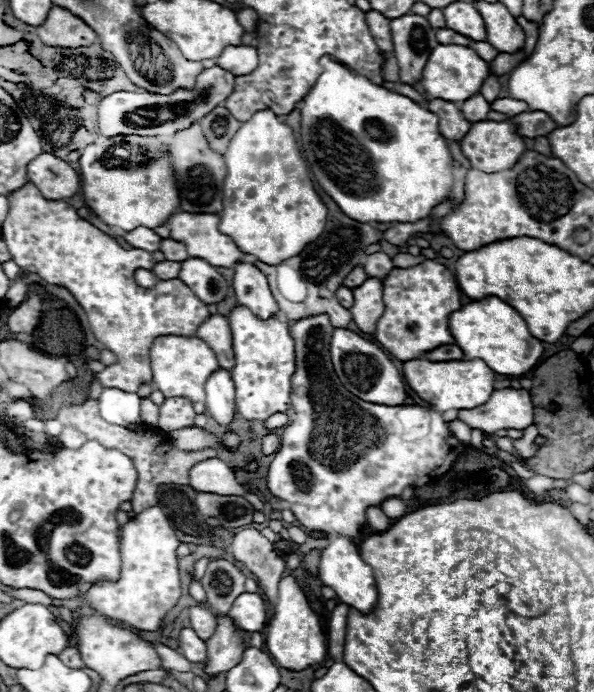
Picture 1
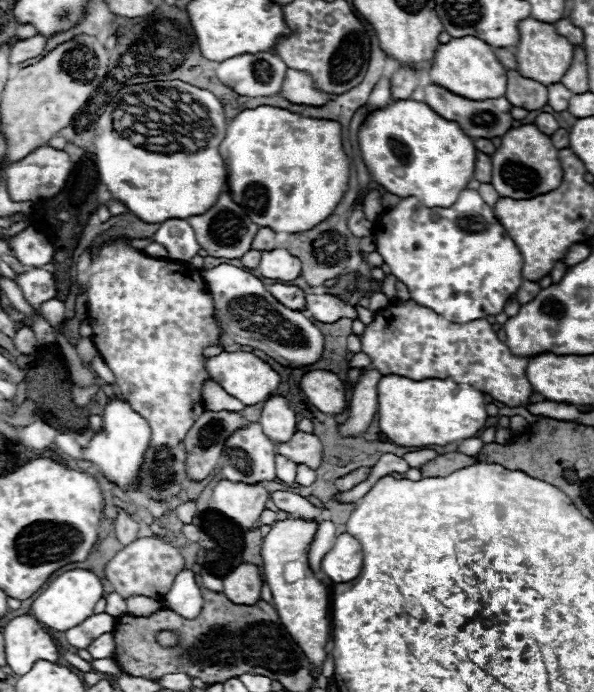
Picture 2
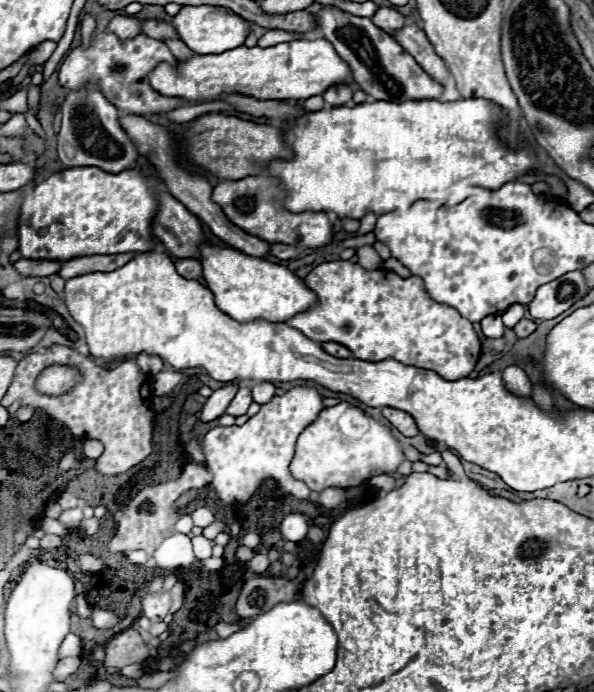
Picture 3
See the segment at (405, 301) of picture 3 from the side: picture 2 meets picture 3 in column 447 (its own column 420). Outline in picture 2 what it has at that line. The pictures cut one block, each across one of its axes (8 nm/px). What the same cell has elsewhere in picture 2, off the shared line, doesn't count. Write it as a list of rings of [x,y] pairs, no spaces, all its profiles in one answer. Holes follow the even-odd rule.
[[[394,300],[374,314],[372,324],[364,328],[360,342],[362,352],[370,356],[372,366],[384,376],[398,374],[412,380],[452,378],[458,384],[470,384],[480,392],[490,394],[506,406],[522,406],[532,394],[532,384],[526,380],[528,360],[524,356],[514,356],[510,348],[498,340],[486,318],[442,328],[442,316],[434,310],[420,306],[414,300]]]

